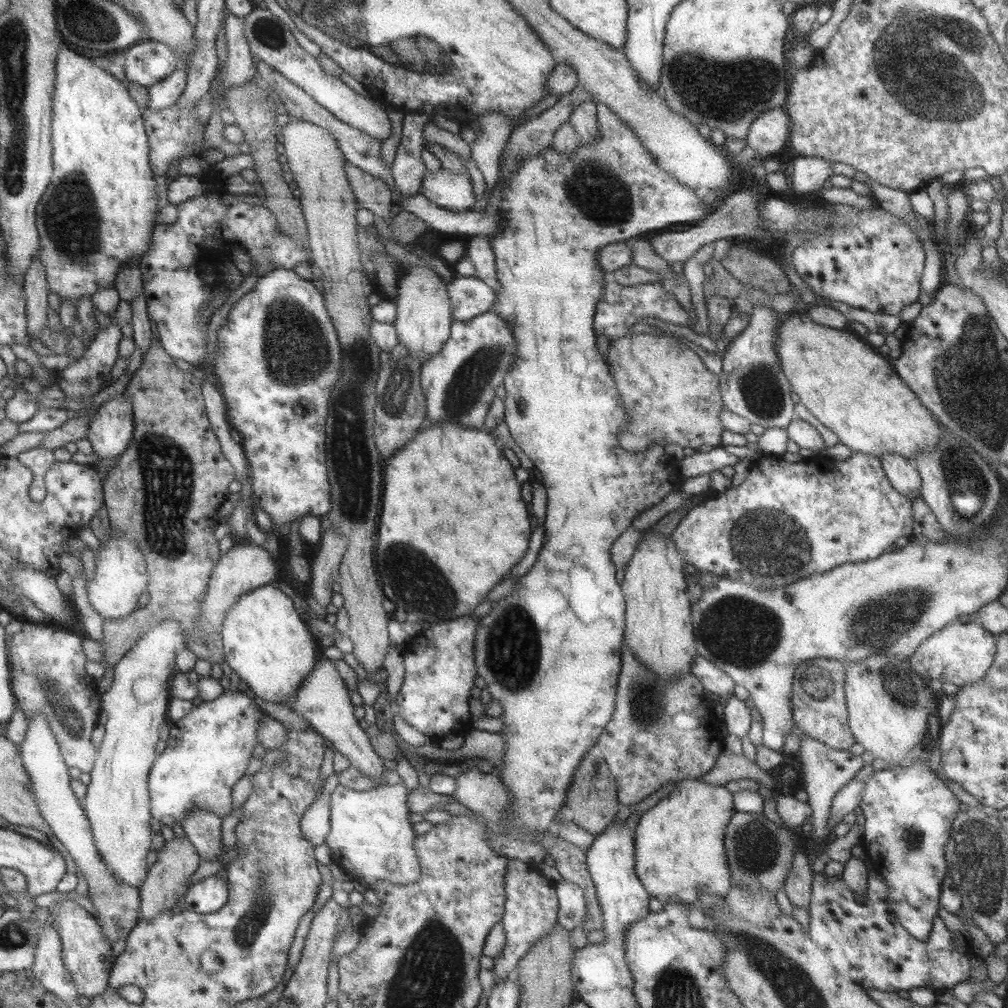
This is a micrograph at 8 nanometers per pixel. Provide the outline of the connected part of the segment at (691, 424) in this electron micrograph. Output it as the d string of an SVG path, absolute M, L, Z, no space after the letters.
M628 333L625 338L619 338L618 340L612 340L609 346L609 354L604 357L608 363L610 374L614 377L616 387L618 387L622 402L626 407L627 423L618 435L620 446L623 446L627 451L639 453L646 450L648 445L658 443L663 447L668 443L678 444L683 448L689 446L693 449L713 449L722 446L721 434L724 432L719 412L724 408L723 402L719 393L719 376L710 371L698 354L694 353L678 339L672 339L672 337L662 337L661 335L652 334L635 334Z

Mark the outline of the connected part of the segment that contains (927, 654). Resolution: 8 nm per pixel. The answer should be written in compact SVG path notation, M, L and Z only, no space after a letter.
M956 620L929 636L908 661L911 669L927 681L934 678L960 687L983 678L995 659L996 651L996 636L980 623L960 623Z

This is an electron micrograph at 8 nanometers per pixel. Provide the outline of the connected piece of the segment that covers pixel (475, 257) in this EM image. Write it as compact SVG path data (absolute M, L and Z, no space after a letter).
M473 235L466 244L466 257L476 267L475 276L485 282L490 288L499 292L501 288L497 277L494 251L491 247L491 240L484 235Z

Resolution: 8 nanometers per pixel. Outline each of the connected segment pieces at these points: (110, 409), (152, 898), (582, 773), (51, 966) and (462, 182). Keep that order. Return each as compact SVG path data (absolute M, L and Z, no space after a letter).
M125 394L117 395L96 409L87 438L93 452L100 459L126 457L134 434L131 400Z
M175 837L171 841L165 841L165 845L157 850L157 860L148 870L148 876L140 891L139 918L152 920L160 916L165 910L174 909L188 892L188 882L200 864L199 854L194 845L185 837Z
M592 747L575 770L565 804L571 812L571 819L593 835L602 833L618 812L620 802L617 797L617 781L598 747Z
M51 920L39 930L38 947L31 972L46 990L69 1005L78 1002L79 994L70 972L66 970L62 961L62 942L59 932L50 924Z
M444 168L425 172L420 193L440 208L452 212L474 210L477 204L470 175L456 174Z

